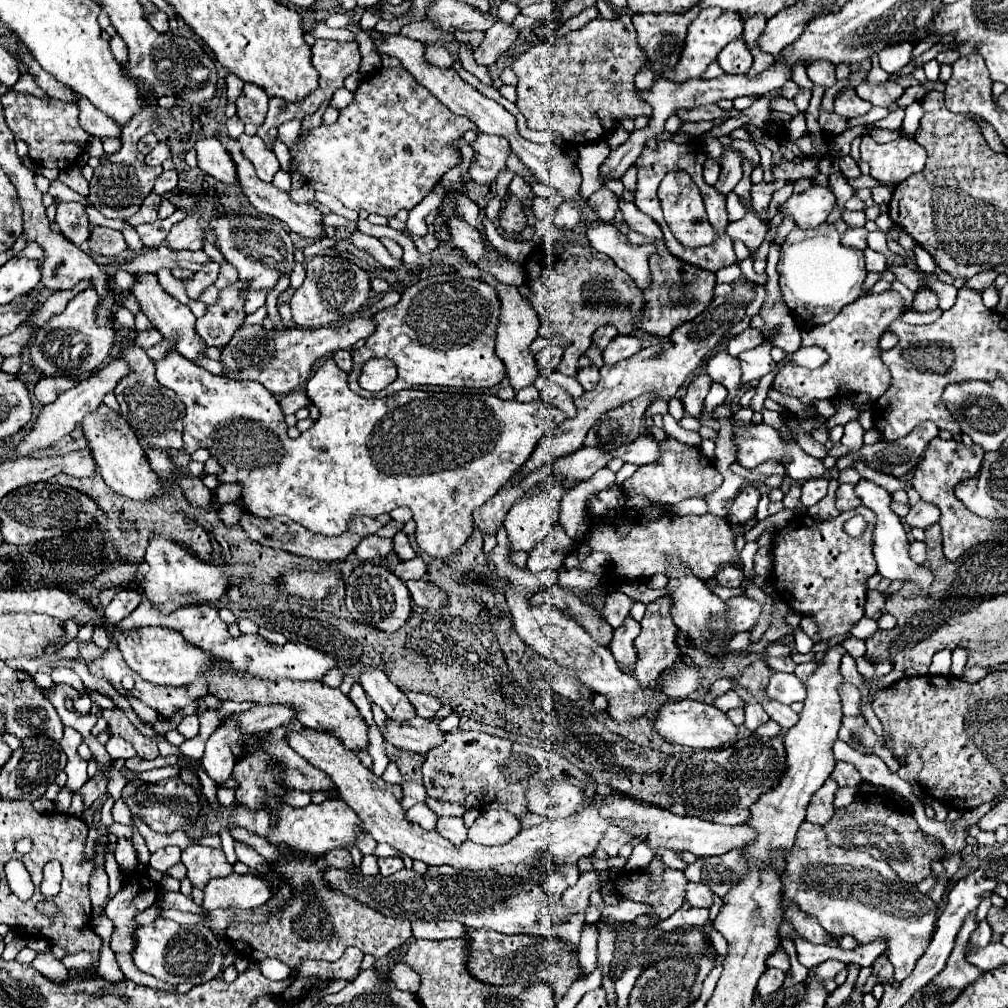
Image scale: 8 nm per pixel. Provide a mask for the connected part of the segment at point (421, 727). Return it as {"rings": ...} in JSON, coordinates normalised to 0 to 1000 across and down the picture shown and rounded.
{"rings":[[[411,712],[403,718],[391,718],[391,714],[383,714],[383,724],[379,726],[379,732],[383,738],[399,744],[409,744],[415,748],[425,746],[427,742],[435,740],[440,732],[440,726],[435,722],[437,714],[421,714]]]}

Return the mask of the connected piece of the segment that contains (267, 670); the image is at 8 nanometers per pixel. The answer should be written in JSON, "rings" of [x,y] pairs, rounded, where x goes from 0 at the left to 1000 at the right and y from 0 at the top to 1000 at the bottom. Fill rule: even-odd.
{"rings":[[[141,595],[141,599],[127,613],[123,613],[117,621],[121,625],[131,625],[139,621],[169,621],[181,627],[181,631],[192,641],[210,647],[216,655],[220,655],[222,661],[232,661],[236,667],[242,667],[244,671],[256,671],[256,673],[268,673],[268,675],[274,675],[274,673],[319,675],[325,665],[333,663],[329,651],[323,651],[321,647],[315,647],[302,639],[286,637],[282,641],[274,641],[274,639],[264,637],[258,629],[240,629],[236,633],[230,633],[226,629],[226,621],[216,611],[216,603],[206,601],[206,599],[202,601],[188,599],[188,603],[175,603],[173,607],[161,611],[161,607],[153,603],[153,599],[149,599],[147,595],[145,597]]]}

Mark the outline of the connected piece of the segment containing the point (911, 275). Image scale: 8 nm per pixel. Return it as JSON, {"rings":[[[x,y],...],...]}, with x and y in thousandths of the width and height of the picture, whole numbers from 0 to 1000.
{"rings":[[[887,264],[885,270],[889,272],[889,278],[893,278],[897,284],[901,284],[905,290],[911,290],[911,286],[917,286],[919,282],[911,276],[911,272],[907,268],[903,268],[901,264]]]}

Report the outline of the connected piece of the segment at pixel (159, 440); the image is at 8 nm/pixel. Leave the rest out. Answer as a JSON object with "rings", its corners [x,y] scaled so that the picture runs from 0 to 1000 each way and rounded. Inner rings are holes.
{"rings":[[[129,337],[121,341],[119,353],[129,361],[129,371],[117,379],[117,385],[113,387],[115,397],[119,401],[119,413],[133,425],[135,435],[143,442],[157,442],[157,444],[173,444],[179,446],[181,442],[181,413],[183,413],[183,401],[177,397],[173,389],[157,381],[153,373],[153,359],[147,355],[143,345],[133,343]]]}

